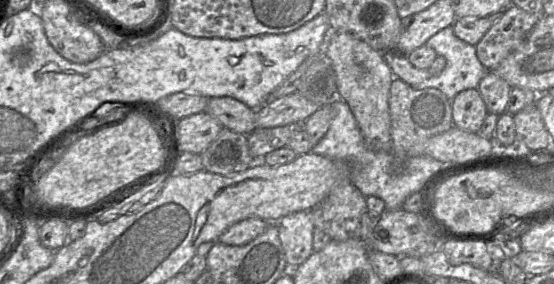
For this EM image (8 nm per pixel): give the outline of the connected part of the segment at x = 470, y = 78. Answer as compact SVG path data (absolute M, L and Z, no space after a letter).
M452 26L433 35L425 45L444 57L446 66L439 75L412 85L414 89L435 88L453 100L463 90L477 89L481 79L489 72L478 59L476 46L459 39Z

